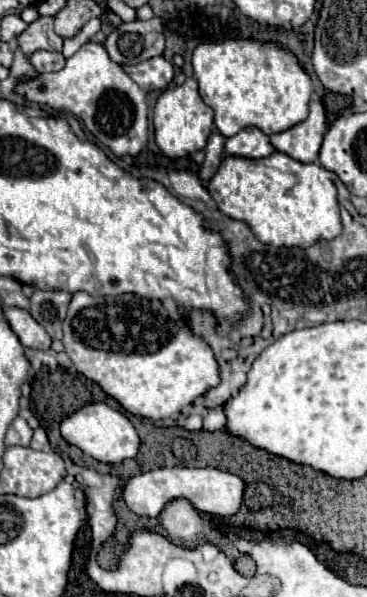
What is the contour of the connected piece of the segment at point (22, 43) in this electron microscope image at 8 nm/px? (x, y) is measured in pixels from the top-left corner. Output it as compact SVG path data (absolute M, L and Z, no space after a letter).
M42 16L36 22L32 22L18 40L18 46L24 54L32 54L36 50L62 50L62 36L54 32L54 16Z

